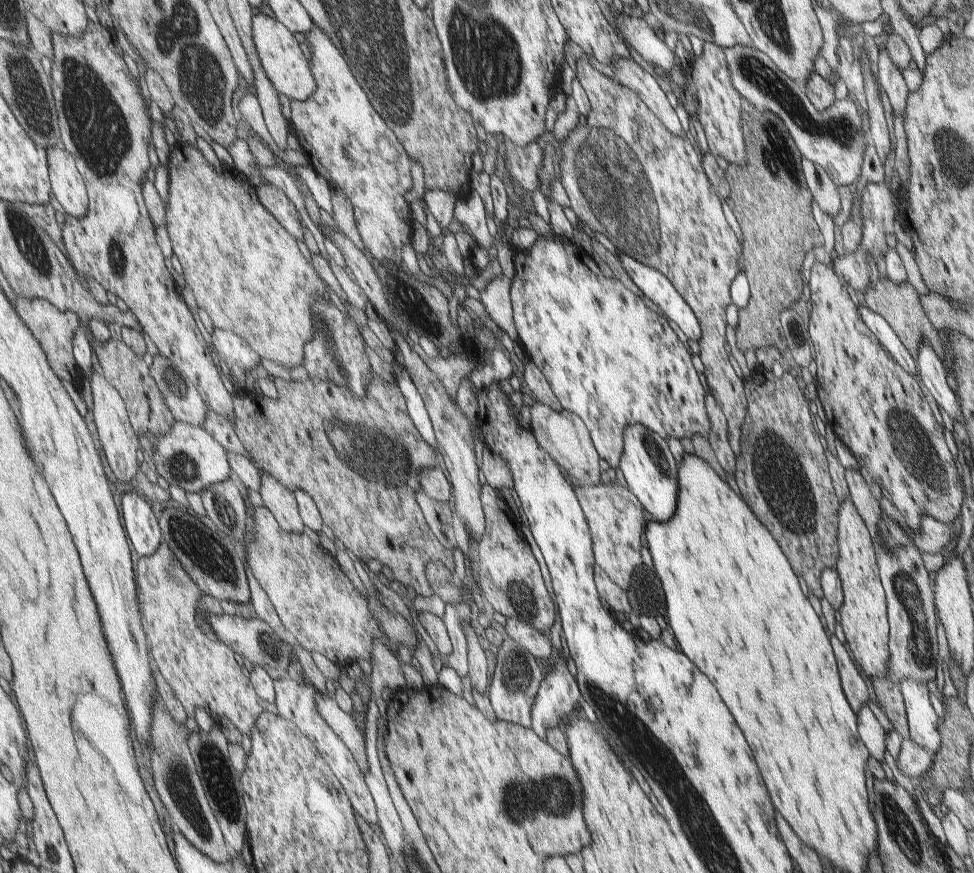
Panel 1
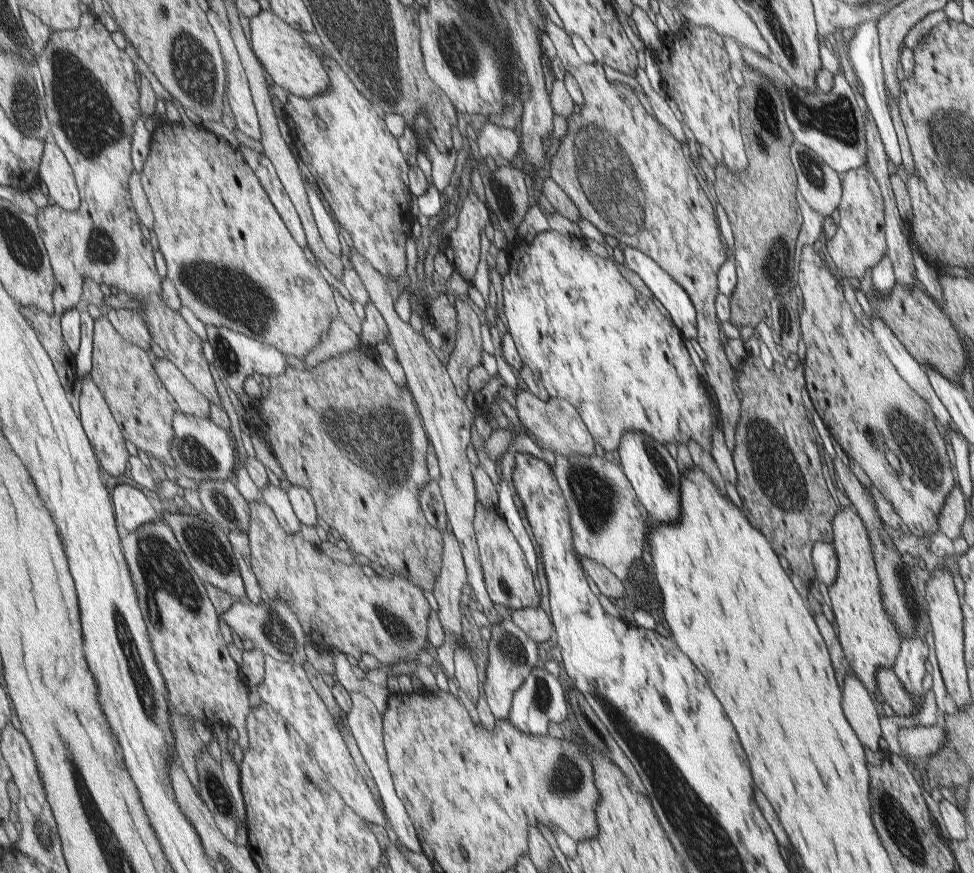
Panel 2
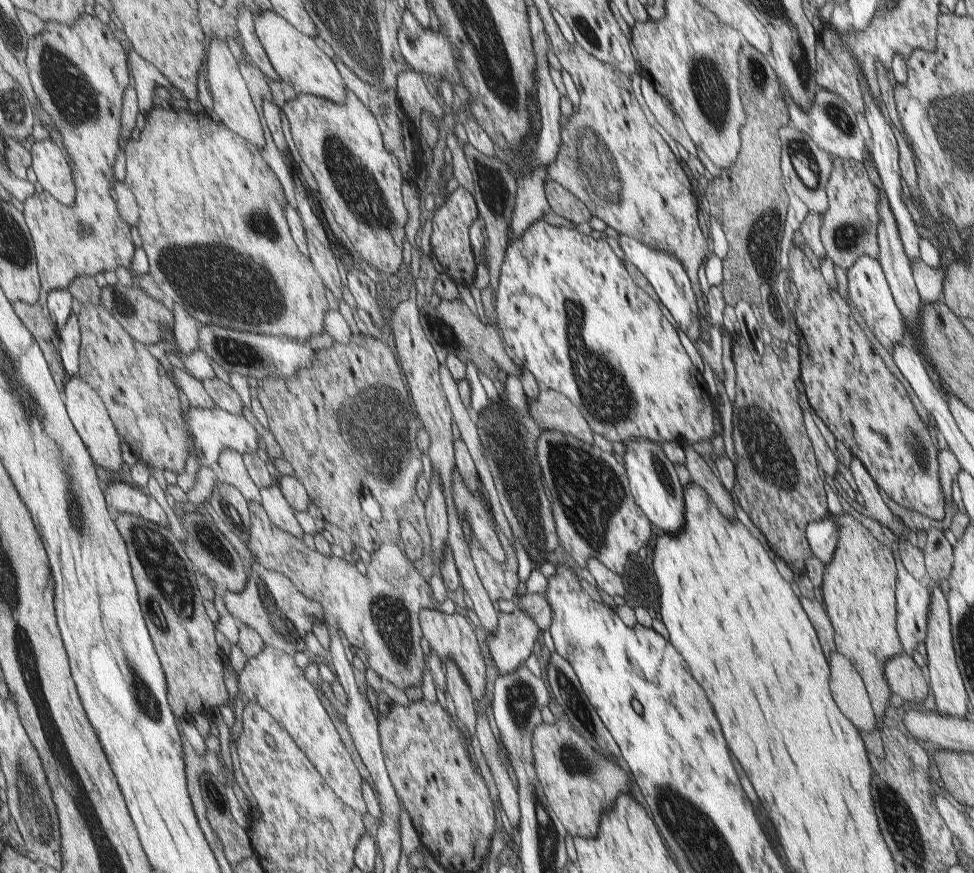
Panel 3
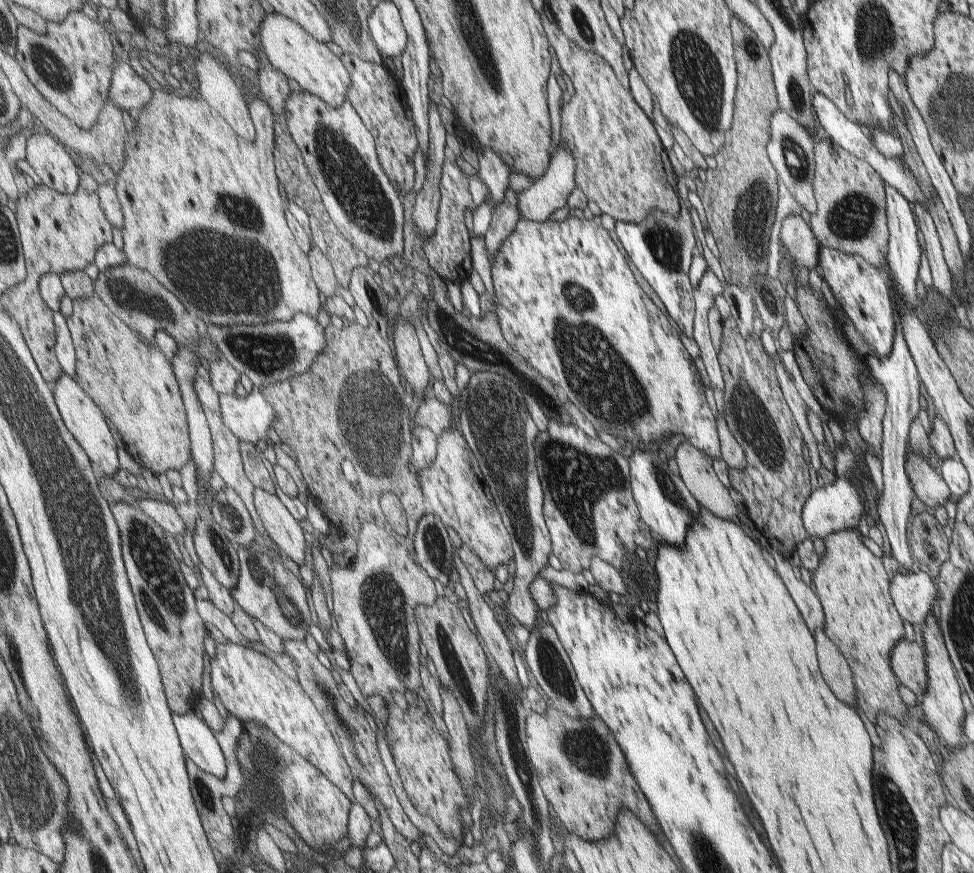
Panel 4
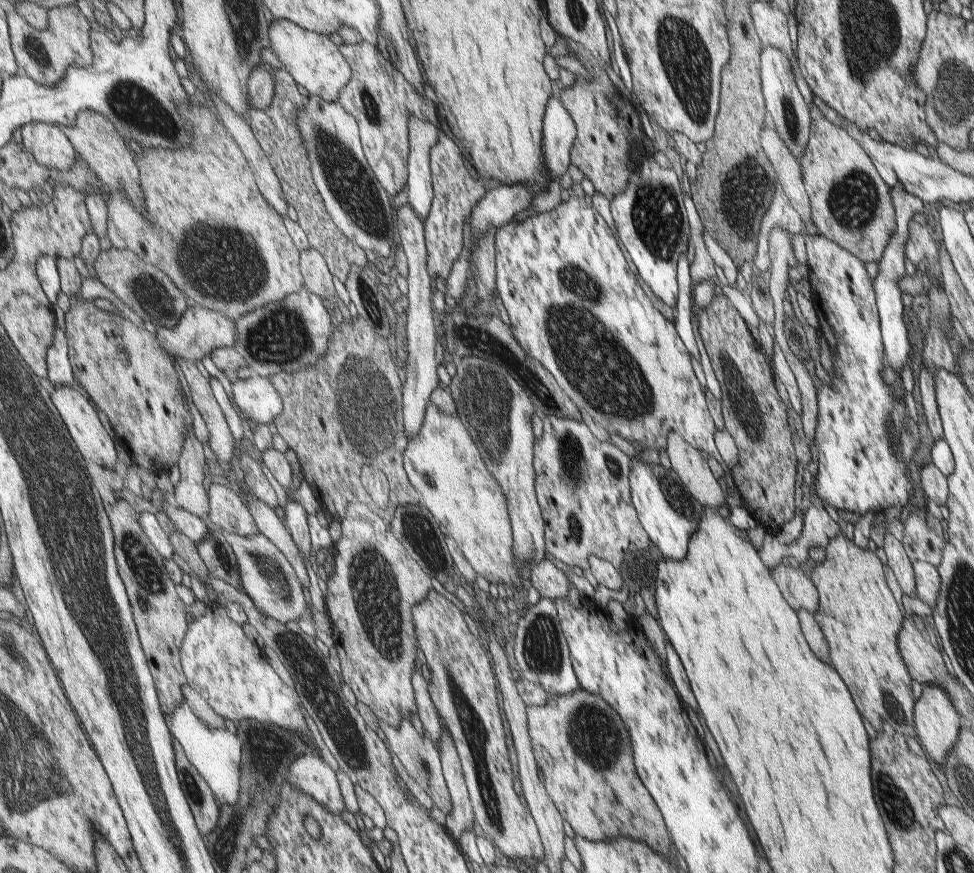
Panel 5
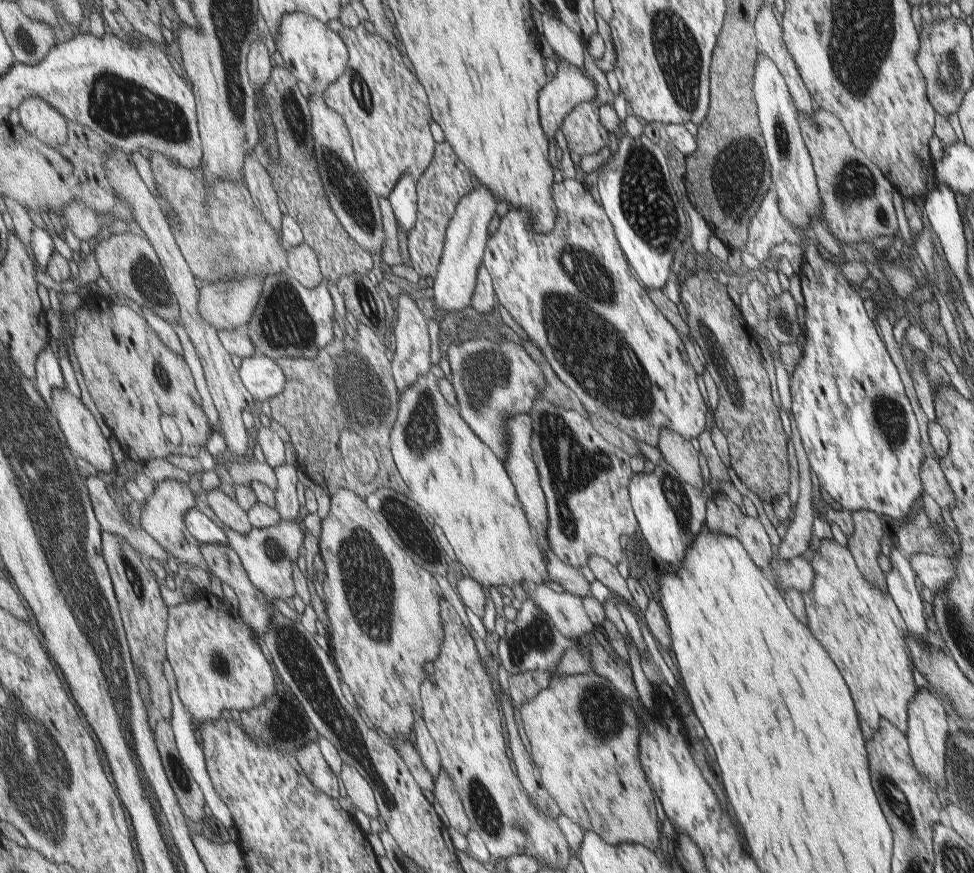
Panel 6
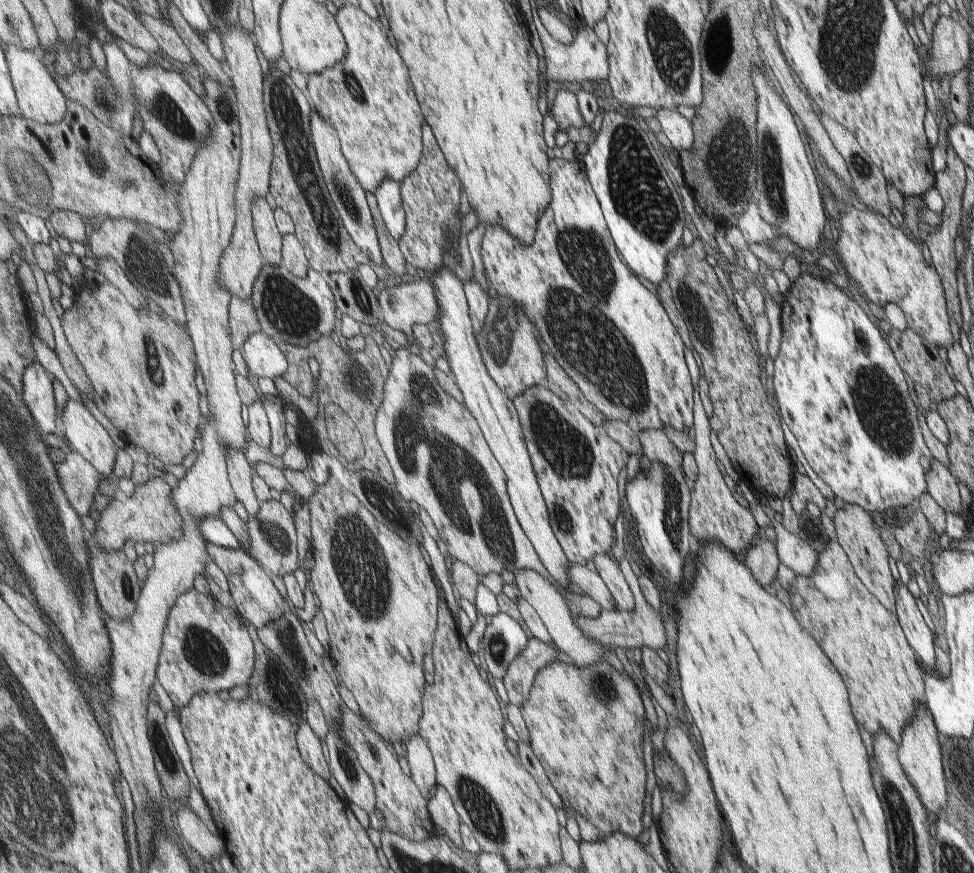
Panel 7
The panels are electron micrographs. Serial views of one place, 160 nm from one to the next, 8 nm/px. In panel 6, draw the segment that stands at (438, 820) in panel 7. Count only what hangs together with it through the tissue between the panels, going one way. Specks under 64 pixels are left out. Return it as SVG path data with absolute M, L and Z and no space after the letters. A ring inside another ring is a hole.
M441 770L439 777L435 780L435 791L432 797L435 797L438 801L441 809L443 809L443 814L445 814L445 822L448 822L448 828L453 828L457 830L461 836L466 836L466 833L470 830L469 822L459 796L457 796L457 790L449 778L449 774L445 770Z

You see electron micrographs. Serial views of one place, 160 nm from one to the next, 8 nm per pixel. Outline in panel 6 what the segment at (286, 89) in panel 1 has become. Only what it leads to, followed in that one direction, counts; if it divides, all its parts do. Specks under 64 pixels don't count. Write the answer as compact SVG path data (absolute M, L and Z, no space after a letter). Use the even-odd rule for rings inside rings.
M304 13L287 14L283 18L275 43L286 68L307 85L311 95L325 92L348 69L350 55L340 32L333 32L323 22Z

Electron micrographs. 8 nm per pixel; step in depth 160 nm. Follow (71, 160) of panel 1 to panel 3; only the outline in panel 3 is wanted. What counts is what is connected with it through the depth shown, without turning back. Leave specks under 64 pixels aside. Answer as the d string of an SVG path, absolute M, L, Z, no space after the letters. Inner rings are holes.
M49 138L29 144L32 167L43 190L49 193L57 206L73 206L77 190L65 152Z

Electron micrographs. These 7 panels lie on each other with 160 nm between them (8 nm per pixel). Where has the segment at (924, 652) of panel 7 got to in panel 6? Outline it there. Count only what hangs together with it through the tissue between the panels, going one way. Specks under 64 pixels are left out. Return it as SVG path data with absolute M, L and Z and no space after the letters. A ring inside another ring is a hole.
M894 546L888 558L891 570L885 575L886 593L891 596L893 603L899 608L905 626L908 627L909 636L915 640L925 641L927 628L923 619L922 600L914 586L915 576L911 571L909 560Z

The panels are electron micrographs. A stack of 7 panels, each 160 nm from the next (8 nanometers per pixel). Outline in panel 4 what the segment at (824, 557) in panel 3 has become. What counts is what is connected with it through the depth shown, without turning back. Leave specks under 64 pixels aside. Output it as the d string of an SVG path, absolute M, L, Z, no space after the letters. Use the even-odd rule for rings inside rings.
M834 476L834 481L822 487L813 488L813 493L803 502L803 526L809 532L809 539L831 536L833 532L846 529L857 529L857 524L866 512L855 485L847 480Z

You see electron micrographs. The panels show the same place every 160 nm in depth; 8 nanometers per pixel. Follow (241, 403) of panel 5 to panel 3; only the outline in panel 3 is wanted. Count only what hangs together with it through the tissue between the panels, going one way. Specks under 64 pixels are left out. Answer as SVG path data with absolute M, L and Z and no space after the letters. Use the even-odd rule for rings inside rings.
M217 406L213 410L190 407L184 414L184 419L186 427L194 436L190 452L198 458L200 466L211 467L219 471L220 456L225 449L236 450L242 455L255 454L259 450L261 438L257 430L242 415L227 412Z

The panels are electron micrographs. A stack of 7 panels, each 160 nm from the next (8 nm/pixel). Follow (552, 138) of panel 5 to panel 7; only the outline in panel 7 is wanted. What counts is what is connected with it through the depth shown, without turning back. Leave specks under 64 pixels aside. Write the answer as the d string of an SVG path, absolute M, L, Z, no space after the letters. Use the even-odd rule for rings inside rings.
M535 11L532 14L533 23L543 48L546 59L546 69L544 72L544 83L546 89L547 82L567 82L567 84L579 84L583 80L601 82L608 78L608 56L606 46L601 44L590 26L580 24L577 26L577 36L572 43L567 46L558 43L546 32L539 22Z

